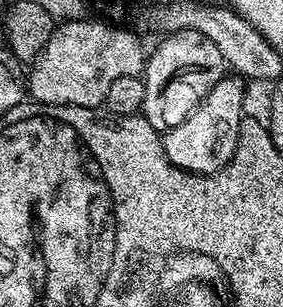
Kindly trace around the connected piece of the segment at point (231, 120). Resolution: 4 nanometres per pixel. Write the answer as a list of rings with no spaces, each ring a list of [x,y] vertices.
[[[225,76],[203,97],[203,102],[187,119],[181,124],[177,124],[177,128],[166,131],[162,135],[163,147],[173,165],[194,174],[216,174],[227,167],[237,148],[239,125],[243,123],[245,117],[243,105],[247,102],[247,90],[243,85],[245,82],[242,77]]]

